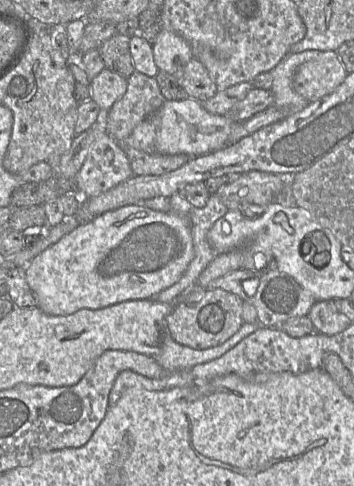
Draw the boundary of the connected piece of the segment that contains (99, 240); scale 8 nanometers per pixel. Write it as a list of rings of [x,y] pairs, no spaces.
[[[179,192],[169,199],[172,206],[169,212],[156,211],[137,203],[106,211],[79,224],[37,255],[25,267],[35,306],[48,315],[70,315],[84,308],[100,309],[123,301],[154,298],[175,284],[194,257],[192,232],[186,217],[192,206]]]

